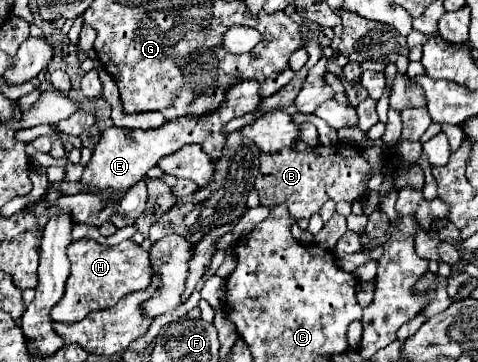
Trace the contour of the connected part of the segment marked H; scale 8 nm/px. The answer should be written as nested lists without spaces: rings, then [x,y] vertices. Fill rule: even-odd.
[[[77,239],[67,247],[67,257],[71,261],[71,275],[67,279],[65,295],[61,303],[51,309],[51,319],[57,323],[75,323],[85,319],[91,311],[115,307],[123,295],[147,289],[153,277],[149,253],[131,239],[115,247],[101,245],[93,239]]]

